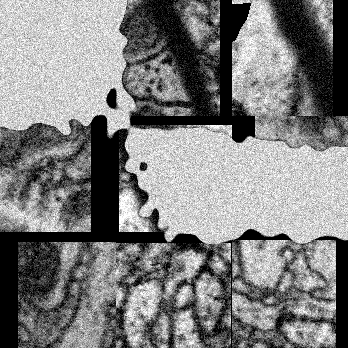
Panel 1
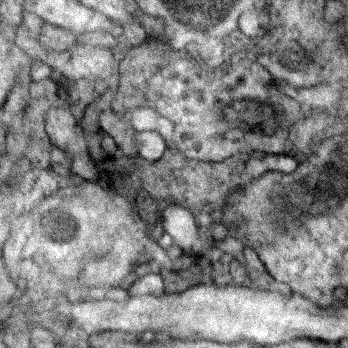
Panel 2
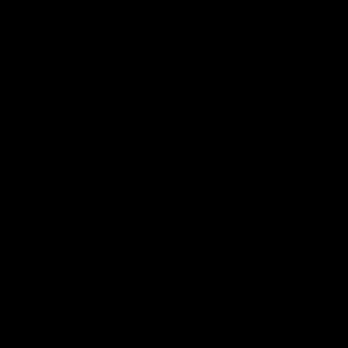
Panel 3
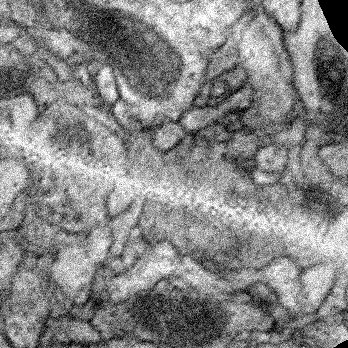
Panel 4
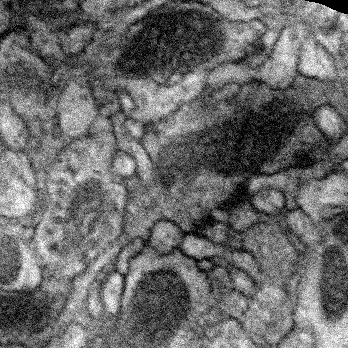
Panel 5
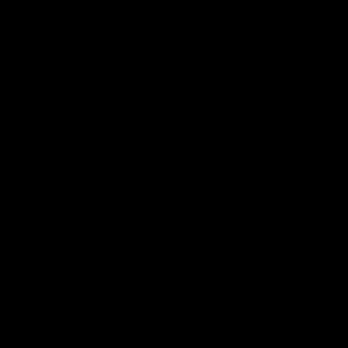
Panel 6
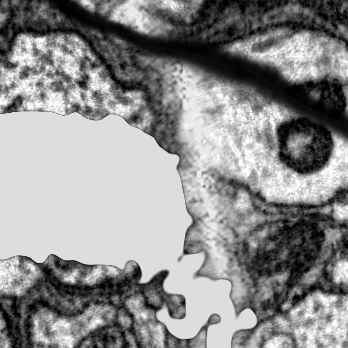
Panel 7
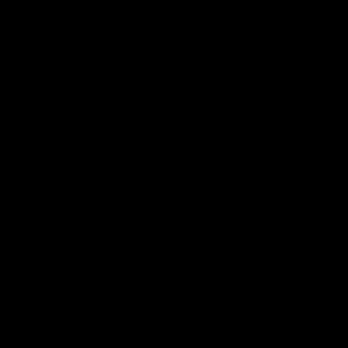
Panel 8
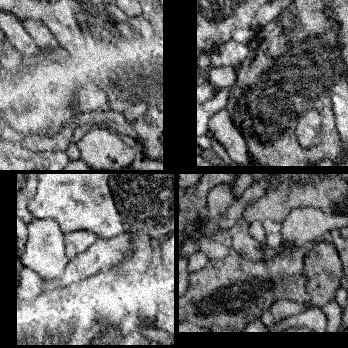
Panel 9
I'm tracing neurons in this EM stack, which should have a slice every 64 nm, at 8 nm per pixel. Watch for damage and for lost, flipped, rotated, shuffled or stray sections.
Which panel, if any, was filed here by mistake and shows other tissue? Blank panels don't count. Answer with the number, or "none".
7

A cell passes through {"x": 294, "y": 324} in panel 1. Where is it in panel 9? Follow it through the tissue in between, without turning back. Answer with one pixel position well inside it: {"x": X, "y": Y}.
{"x": 223, "y": 131}

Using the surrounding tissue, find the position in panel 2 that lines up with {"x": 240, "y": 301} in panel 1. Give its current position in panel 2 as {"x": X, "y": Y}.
{"x": 4, "y": 336}

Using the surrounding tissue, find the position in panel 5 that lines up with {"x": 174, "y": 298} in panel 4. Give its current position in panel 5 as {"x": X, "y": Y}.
{"x": 169, "y": 62}

